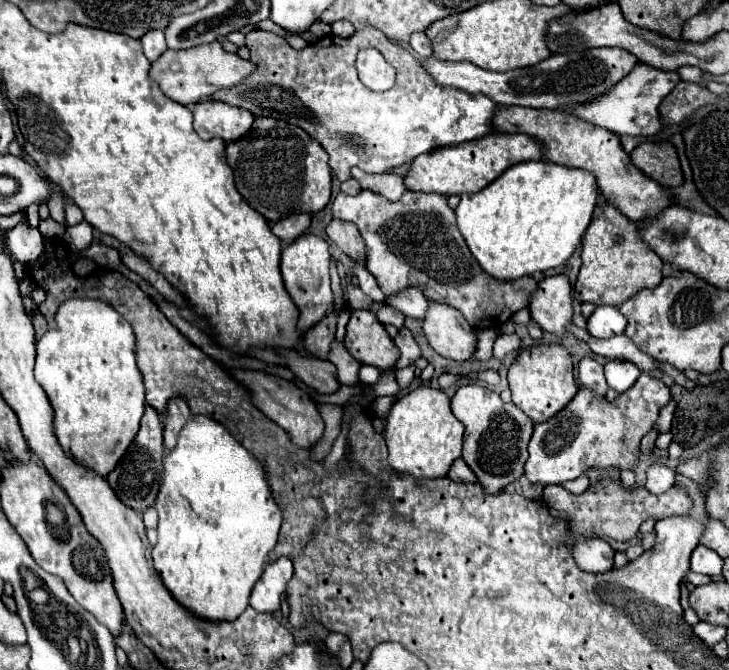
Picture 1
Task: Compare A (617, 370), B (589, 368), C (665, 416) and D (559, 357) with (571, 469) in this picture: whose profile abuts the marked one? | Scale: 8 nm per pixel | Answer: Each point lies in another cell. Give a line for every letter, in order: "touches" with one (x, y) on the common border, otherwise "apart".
A: touches (633, 384)
B: touches (592, 392)
C: touches (660, 411)
D: touches (559, 410)

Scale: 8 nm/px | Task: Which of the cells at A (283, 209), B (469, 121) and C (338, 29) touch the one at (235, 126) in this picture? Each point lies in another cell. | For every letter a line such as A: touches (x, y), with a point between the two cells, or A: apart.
A: touches (245, 134)
B: touches (234, 106)
C: apart

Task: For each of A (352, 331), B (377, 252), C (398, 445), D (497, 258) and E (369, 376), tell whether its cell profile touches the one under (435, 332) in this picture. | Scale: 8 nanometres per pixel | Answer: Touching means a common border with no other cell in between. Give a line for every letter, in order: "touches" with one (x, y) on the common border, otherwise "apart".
A: apart
B: touches (455, 309)
C: apart
D: apart
E: apart

